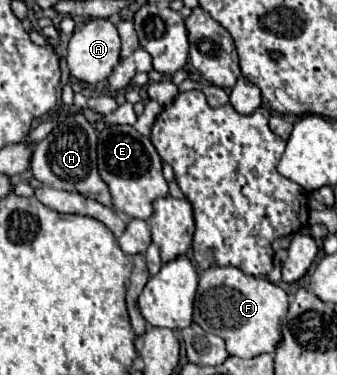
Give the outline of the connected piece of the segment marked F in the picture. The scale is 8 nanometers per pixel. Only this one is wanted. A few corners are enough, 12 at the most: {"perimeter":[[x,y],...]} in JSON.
{"perimeter":[[237,267],[199,275],[193,321],[251,359],[279,345],[289,297]]}

